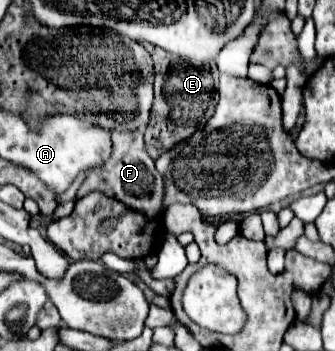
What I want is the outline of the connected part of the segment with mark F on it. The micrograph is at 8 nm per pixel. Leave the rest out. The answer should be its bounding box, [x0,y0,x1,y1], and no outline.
[74,130,166,220]

